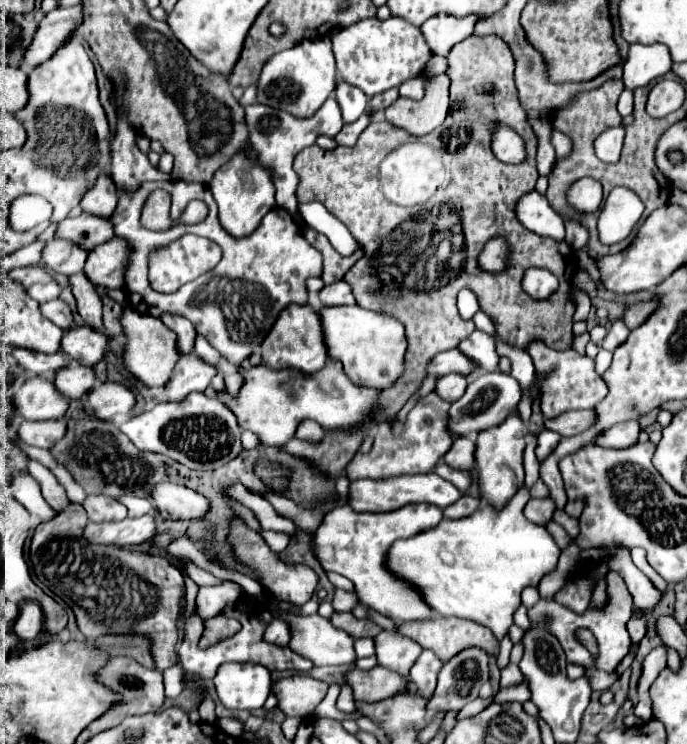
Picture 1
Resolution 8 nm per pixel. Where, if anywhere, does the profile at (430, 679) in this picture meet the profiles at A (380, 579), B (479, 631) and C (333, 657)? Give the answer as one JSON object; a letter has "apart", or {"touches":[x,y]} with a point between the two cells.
{"A":"apart","B":{"touches":[435,654]},"C":"apart"}

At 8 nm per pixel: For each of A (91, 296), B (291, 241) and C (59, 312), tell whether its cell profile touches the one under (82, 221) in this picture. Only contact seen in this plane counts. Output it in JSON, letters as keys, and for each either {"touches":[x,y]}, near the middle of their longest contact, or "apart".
{"A":"apart","B":{"touches":[111,226]},"C":"apart"}

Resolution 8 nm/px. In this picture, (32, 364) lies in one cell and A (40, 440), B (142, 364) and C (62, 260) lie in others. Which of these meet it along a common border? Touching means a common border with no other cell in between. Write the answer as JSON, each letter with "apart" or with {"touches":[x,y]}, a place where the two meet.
{"A":"apart","B":"apart","C":"apart"}

